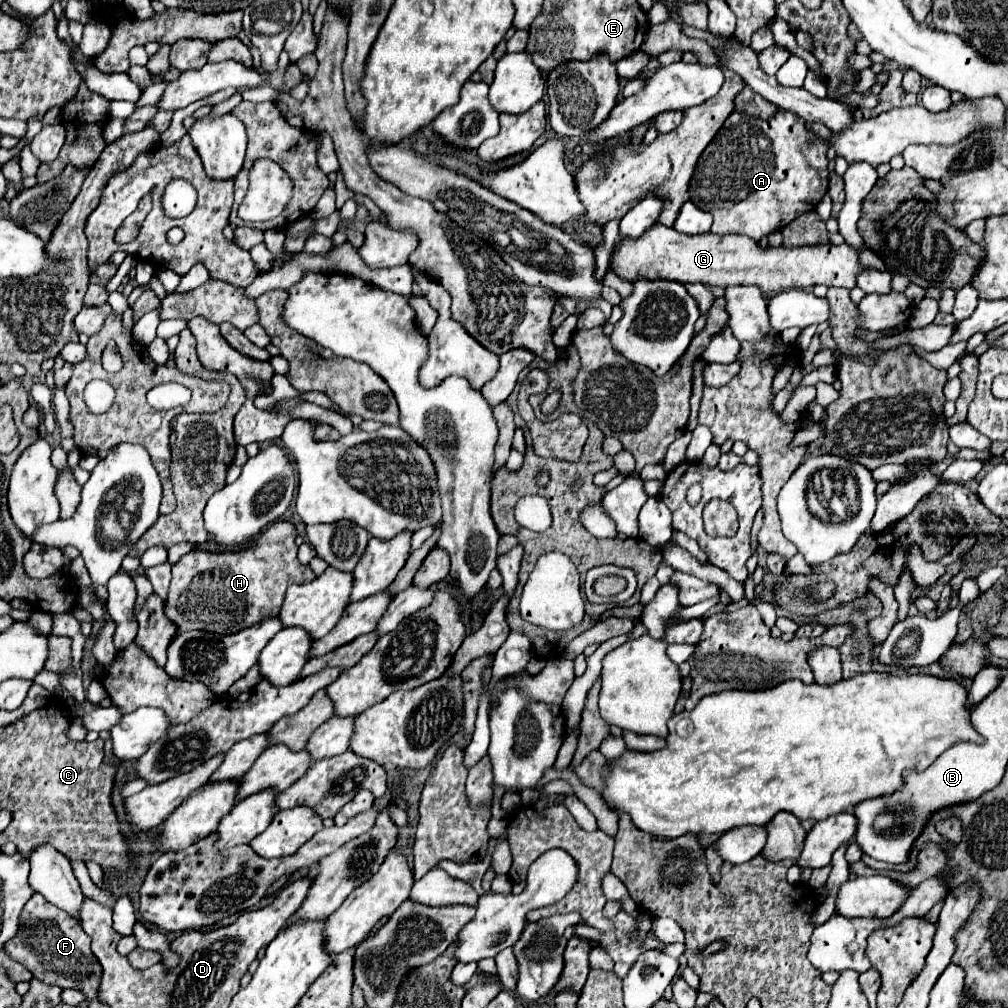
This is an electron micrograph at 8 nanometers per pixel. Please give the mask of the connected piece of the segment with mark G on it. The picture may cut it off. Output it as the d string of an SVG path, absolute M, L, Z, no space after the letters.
M661 224L651 226L639 240L621 240L621 244L615 248L611 254L609 268L615 270L621 278L633 282L639 276L647 278L665 278L665 280L675 280L681 284L687 282L699 282L705 286L719 286L719 288L729 288L729 286L743 286L743 284L753 284L761 292L781 292L789 288L811 288L817 284L825 286L839 286L839 288L853 288L857 284L857 276L861 268L875 268L875 270L887 270L885 262L869 248L853 248L847 242L833 246L833 244L815 244L815 246L799 246L799 248L785 248L785 246L767 246L761 248L755 240L743 236L743 234L727 234L719 236L713 232L707 234L697 234L697 236L687 236L679 234L675 228L667 228Z

